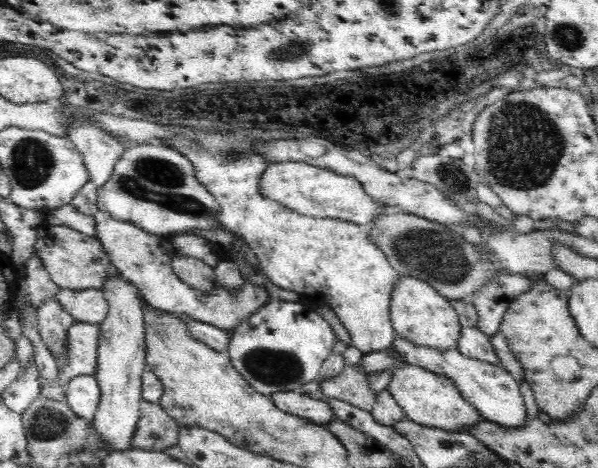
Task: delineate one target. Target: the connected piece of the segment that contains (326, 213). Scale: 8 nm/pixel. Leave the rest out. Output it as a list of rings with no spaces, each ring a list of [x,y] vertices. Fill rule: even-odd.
[[[307,163],[268,164],[259,175],[258,189],[264,199],[271,199],[298,215],[316,219],[341,219],[361,227],[378,214],[399,211],[397,208],[388,210],[372,201],[353,177],[336,175],[327,169],[320,169]]]

